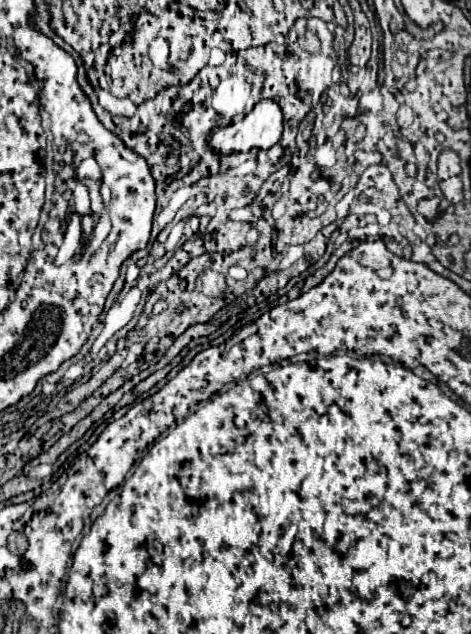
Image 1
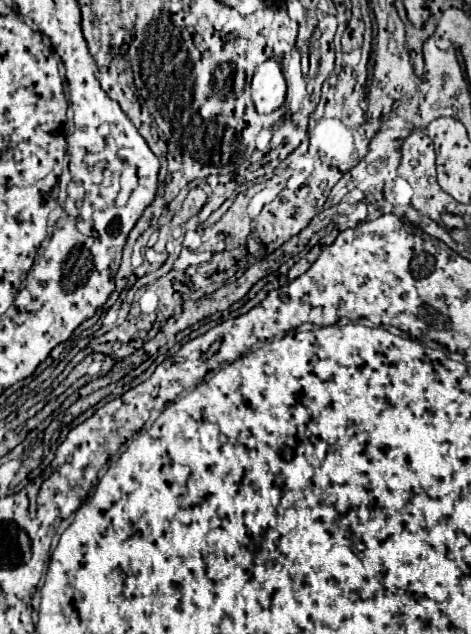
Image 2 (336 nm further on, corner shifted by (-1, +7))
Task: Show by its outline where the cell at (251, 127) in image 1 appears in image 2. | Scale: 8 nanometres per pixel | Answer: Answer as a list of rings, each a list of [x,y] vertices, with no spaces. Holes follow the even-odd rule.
[[[266,60],[256,68],[252,78],[252,102],[258,114],[278,110],[286,98],[286,82],[280,66],[274,60]]]

